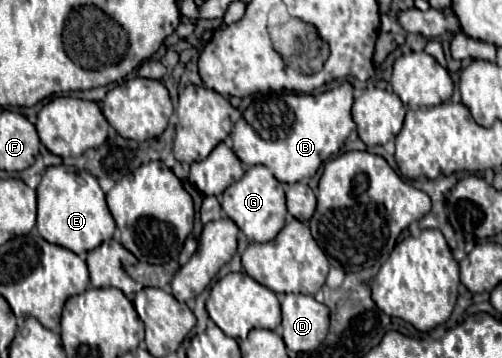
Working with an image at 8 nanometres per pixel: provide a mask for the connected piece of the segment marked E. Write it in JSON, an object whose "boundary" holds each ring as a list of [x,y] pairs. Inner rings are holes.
{"boundary":[[[64,165],[48,167],[42,173],[38,193],[36,228],[38,233],[54,245],[66,247],[76,255],[84,255],[104,241],[110,241],[116,229],[114,217],[106,205],[106,195],[94,175],[88,171],[68,171]]]}

